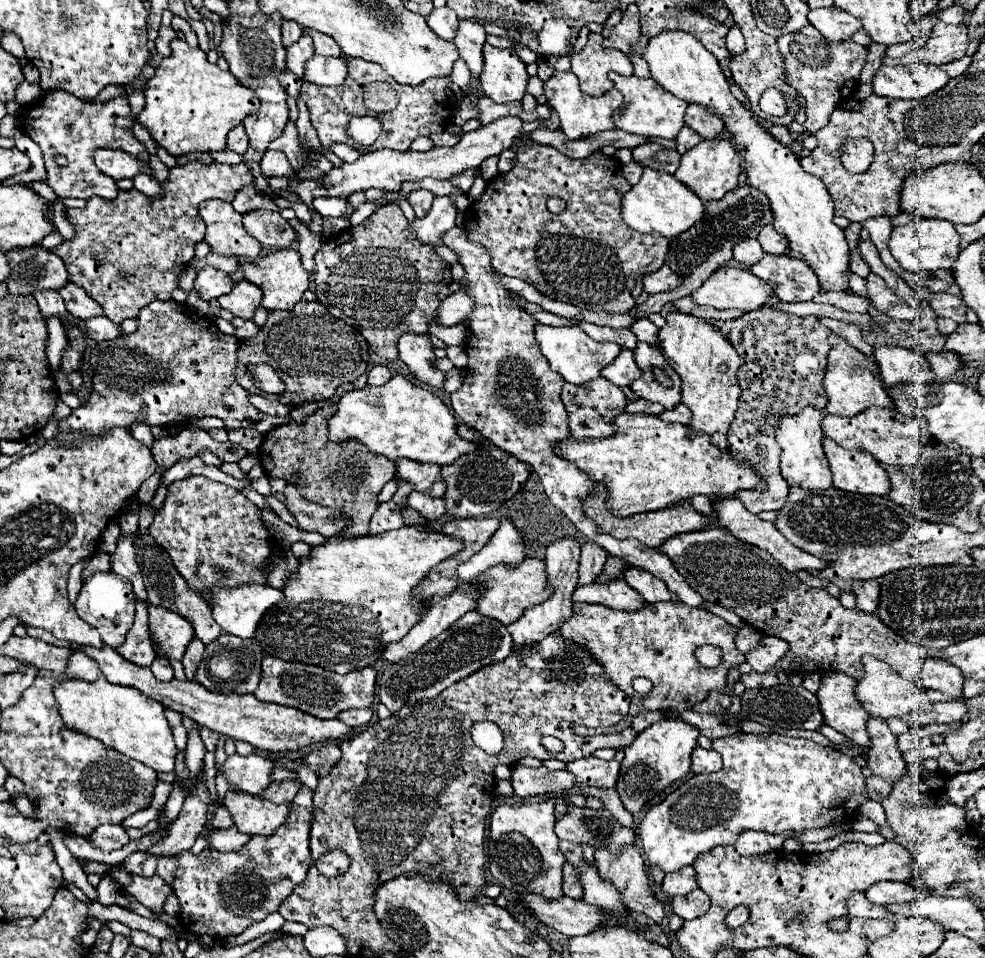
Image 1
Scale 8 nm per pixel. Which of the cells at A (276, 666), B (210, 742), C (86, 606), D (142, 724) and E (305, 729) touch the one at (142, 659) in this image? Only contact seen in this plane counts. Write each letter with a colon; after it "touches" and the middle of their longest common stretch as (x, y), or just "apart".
A: apart
B: apart
C: touches (131, 625)
D: apart
E: touches (130, 661)

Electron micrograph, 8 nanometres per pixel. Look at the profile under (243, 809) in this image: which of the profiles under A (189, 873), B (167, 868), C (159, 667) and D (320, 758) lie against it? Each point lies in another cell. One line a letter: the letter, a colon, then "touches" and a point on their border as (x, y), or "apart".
A: touches (277, 829)
B: apart
C: apart
D: apart

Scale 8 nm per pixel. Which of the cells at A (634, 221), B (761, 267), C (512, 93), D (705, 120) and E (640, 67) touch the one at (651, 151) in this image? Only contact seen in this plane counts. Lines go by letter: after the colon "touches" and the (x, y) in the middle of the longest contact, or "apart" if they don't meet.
A: touches (659, 171)
B: apart
C: apart
D: apart
E: apart

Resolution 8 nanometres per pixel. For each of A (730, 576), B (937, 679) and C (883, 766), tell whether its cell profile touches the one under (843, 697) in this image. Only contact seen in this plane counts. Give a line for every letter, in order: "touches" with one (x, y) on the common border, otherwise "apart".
A: touches (844, 673)
B: apart
C: touches (868, 733)

